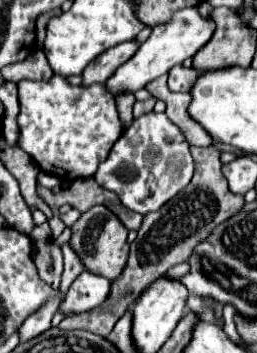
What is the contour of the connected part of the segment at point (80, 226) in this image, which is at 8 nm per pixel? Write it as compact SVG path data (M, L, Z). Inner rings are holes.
M103 204L91 206L87 212L81 214L81 218L71 226L71 246L81 256L87 270L105 276L107 280L115 280L121 274L121 268L125 266L129 246L127 242L127 228L121 224L121 220Z

